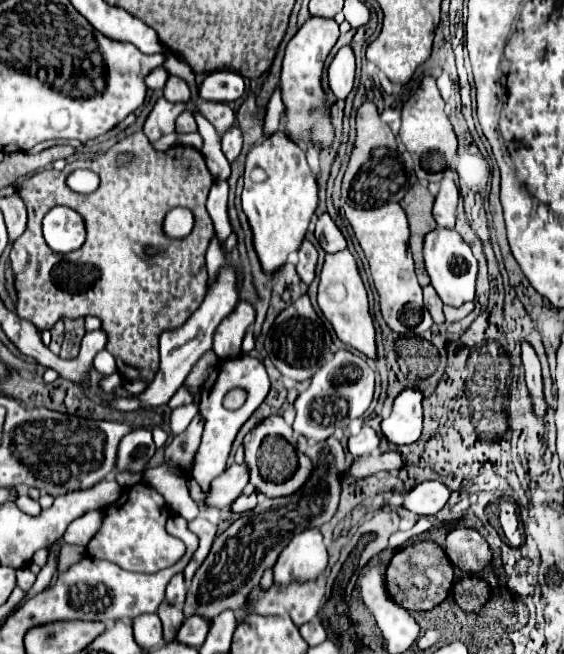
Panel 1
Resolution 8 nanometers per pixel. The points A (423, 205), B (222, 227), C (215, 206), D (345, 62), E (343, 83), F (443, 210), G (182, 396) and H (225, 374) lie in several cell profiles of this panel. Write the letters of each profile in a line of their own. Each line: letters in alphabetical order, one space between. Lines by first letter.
A
B C
D E
F
G
H

